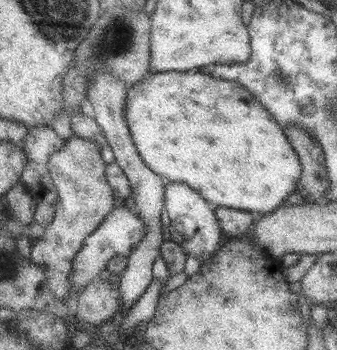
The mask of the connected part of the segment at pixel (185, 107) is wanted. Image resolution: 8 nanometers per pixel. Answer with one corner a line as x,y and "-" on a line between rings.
195,70
148,73
127,88
123,114
130,137
144,166
165,181
186,183
213,208
228,207
255,216
274,211
295,191
301,170
294,150
283,130
250,99
242,85

